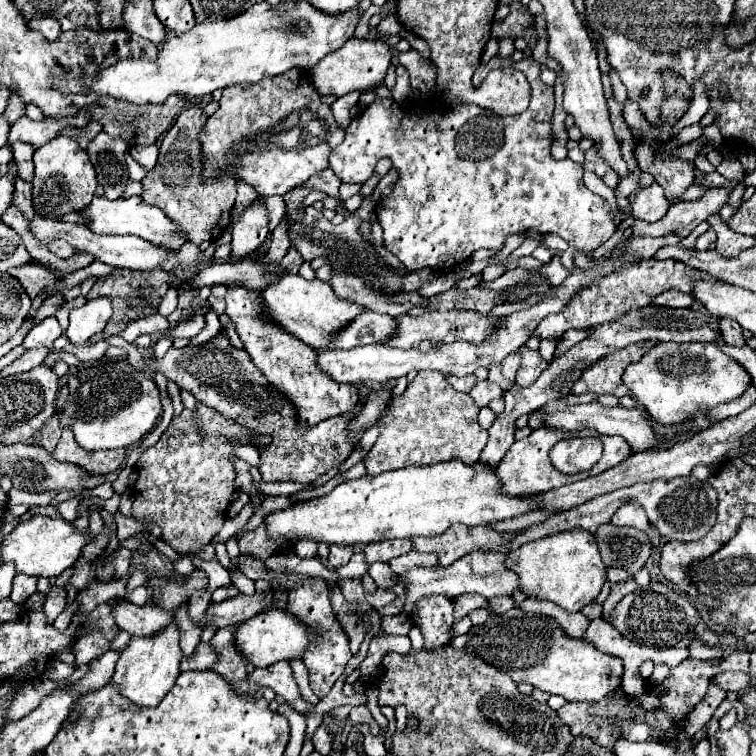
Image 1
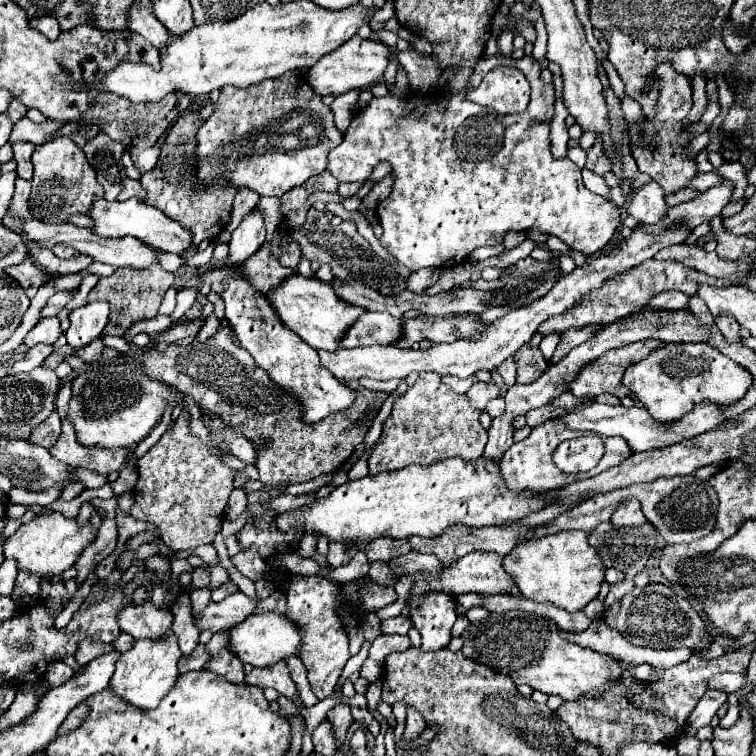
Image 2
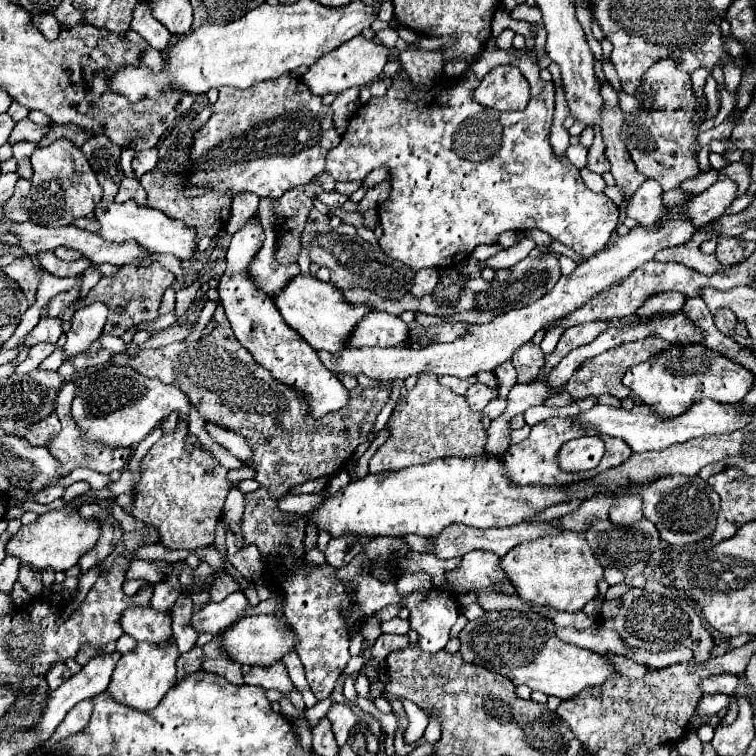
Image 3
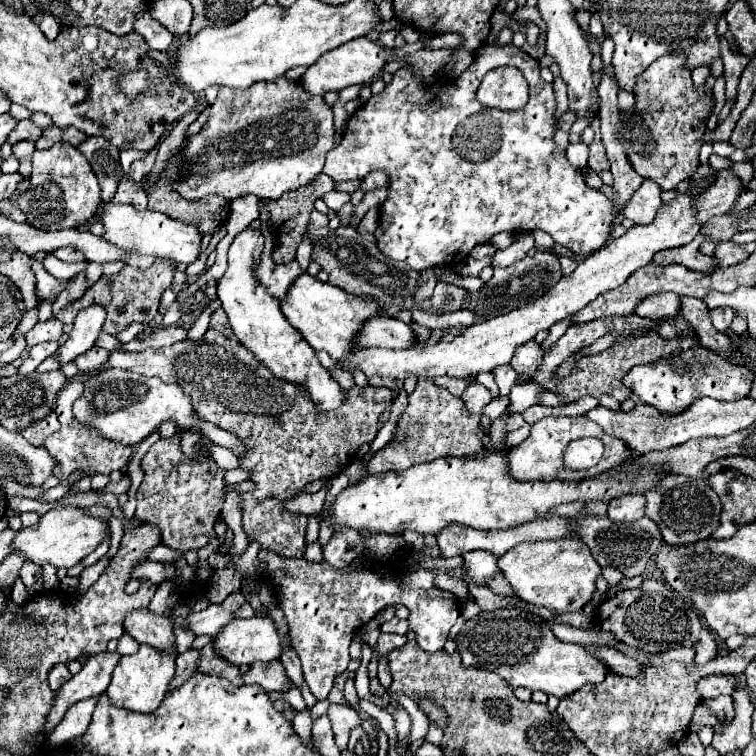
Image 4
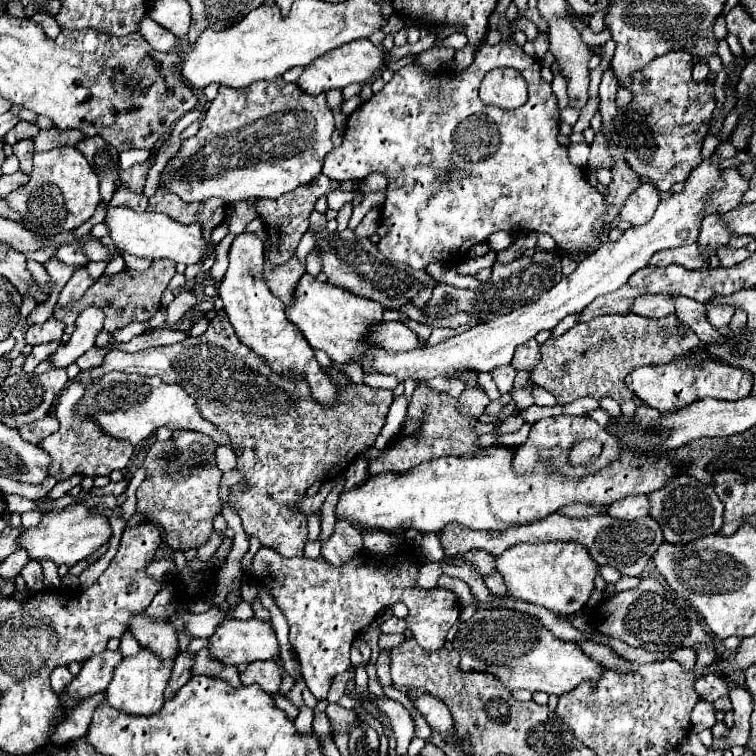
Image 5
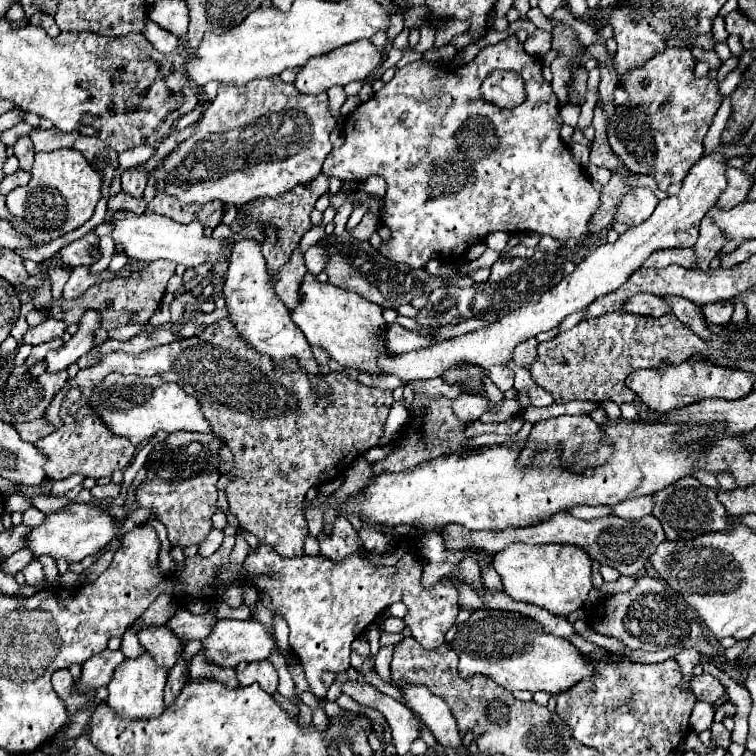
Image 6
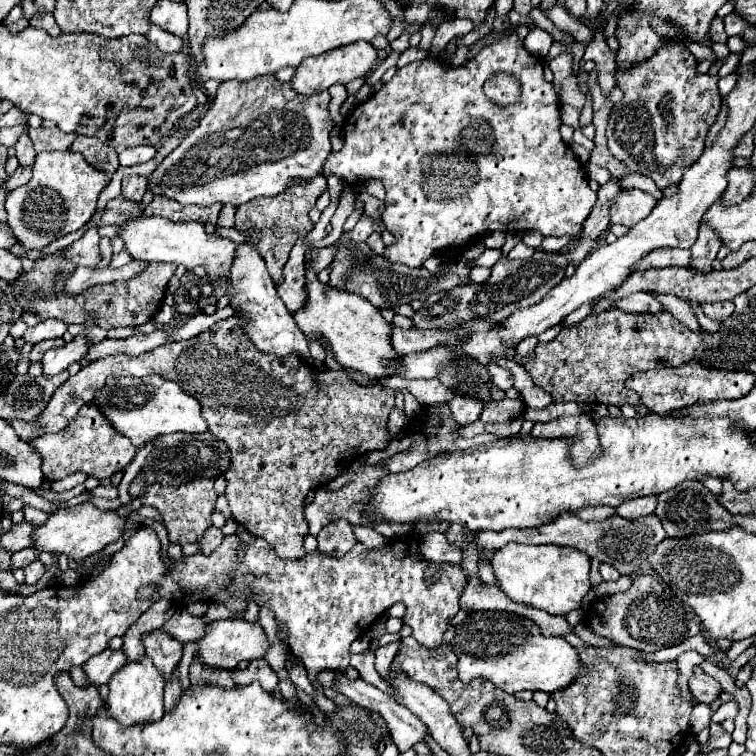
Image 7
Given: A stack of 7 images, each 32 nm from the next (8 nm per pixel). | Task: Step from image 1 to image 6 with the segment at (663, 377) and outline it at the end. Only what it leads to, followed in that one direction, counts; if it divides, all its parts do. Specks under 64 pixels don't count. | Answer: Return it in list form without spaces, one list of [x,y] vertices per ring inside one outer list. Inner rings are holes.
[[[700,356],[688,358],[680,364],[662,366],[662,368],[640,368],[632,372],[626,380],[626,386],[636,392],[636,396],[650,408],[660,414],[668,410],[676,410],[688,406],[692,402],[700,402],[704,398],[724,398],[724,400],[738,400],[748,396],[754,384],[754,374],[744,370],[732,370],[724,366],[716,366]]]

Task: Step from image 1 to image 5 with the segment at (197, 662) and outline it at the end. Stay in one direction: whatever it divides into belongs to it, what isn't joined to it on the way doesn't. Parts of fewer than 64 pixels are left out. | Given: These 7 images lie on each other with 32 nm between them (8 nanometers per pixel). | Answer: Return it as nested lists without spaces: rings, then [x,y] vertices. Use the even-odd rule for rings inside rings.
[[[180,652],[180,654],[176,656],[172,680],[168,682],[168,686],[166,686],[166,690],[164,690],[164,696],[166,696],[166,698],[170,698],[176,690],[180,690],[180,688],[192,678],[194,656],[196,656],[196,654],[190,654],[190,652]]]

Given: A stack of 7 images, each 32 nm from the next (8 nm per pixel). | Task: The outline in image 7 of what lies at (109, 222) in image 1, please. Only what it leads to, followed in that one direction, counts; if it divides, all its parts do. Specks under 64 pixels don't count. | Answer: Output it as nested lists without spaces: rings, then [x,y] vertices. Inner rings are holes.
[[[130,216],[126,222],[120,224],[120,230],[116,236],[122,238],[124,248],[136,260],[174,262],[174,264],[186,266],[188,270],[194,270],[196,266],[206,266],[210,280],[228,278],[230,264],[232,264],[234,250],[236,250],[236,244],[232,240],[206,234],[204,224],[200,222],[172,222],[160,216],[140,216],[140,218]]]

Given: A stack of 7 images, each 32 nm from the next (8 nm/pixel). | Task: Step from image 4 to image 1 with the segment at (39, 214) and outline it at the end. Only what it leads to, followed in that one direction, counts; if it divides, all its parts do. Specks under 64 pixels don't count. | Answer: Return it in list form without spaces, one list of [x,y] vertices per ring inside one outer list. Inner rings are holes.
[[[56,136],[52,142],[40,146],[34,152],[36,174],[32,180],[32,202],[38,216],[58,218],[68,212],[84,210],[94,196],[102,196],[102,186],[96,180],[94,166],[88,158],[88,152],[68,136]]]

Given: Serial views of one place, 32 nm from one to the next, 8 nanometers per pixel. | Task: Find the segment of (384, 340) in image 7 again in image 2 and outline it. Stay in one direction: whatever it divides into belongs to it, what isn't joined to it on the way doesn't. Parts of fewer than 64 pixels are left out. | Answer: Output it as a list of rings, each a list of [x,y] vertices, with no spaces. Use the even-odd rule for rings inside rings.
[[[292,274],[268,290],[266,300],[272,302],[272,308],[280,316],[282,324],[316,350],[336,350],[340,336],[350,328],[352,320],[364,312],[364,308],[350,302],[346,304],[342,298],[338,298],[332,284],[318,278],[304,278],[300,274]]]

